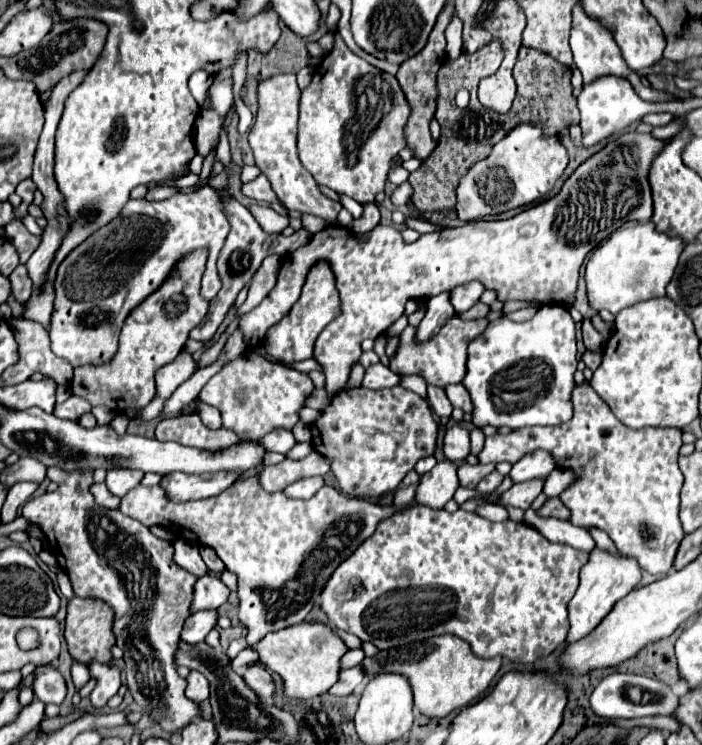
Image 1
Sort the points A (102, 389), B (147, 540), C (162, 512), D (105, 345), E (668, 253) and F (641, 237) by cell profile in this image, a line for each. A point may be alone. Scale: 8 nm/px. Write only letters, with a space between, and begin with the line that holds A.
A
B
C
D
E F

